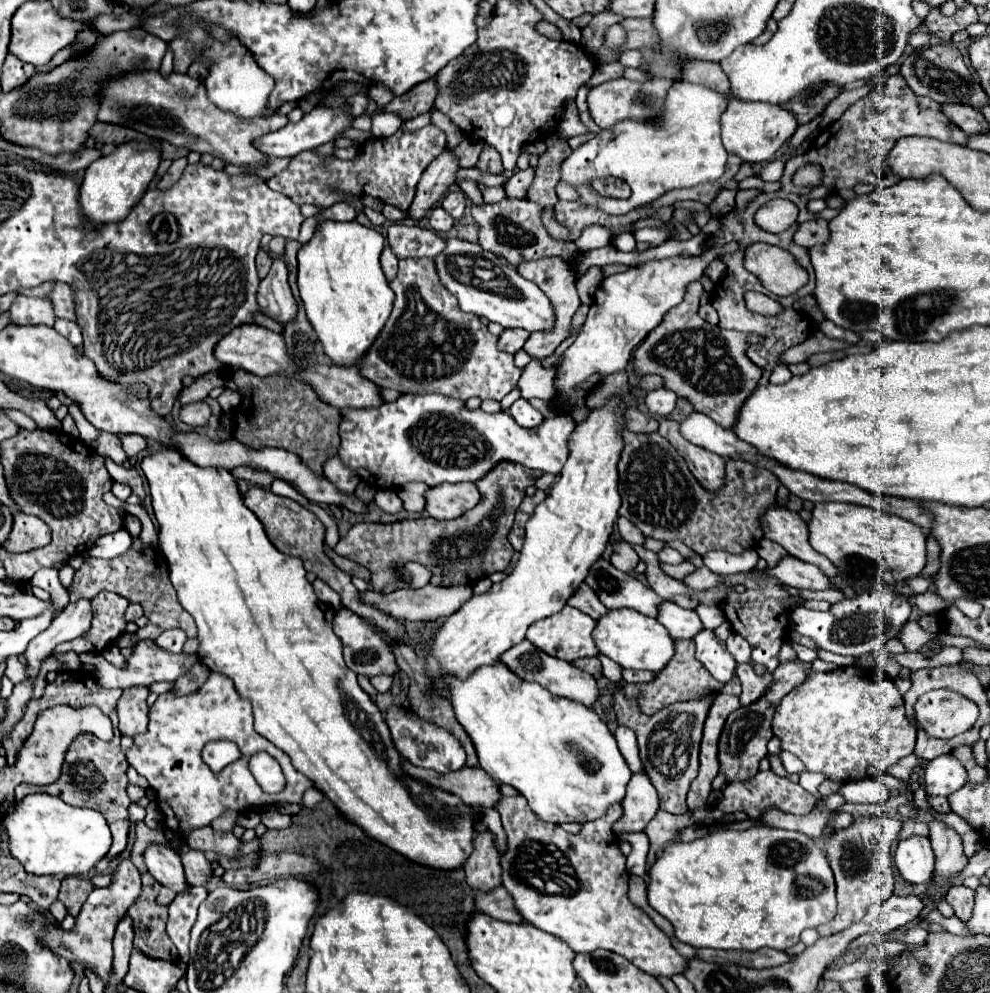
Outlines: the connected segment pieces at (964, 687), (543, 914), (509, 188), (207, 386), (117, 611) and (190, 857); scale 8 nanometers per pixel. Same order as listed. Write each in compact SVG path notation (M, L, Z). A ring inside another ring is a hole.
M922 668L922 670L916 670L910 674L910 680L912 680L912 688L906 692L904 696L904 702L906 702L906 714L908 718L912 718L910 722L918 722L914 718L914 702L918 700L918 696L922 696L924 692L932 690L932 688L948 688L948 690L954 690L962 696L966 696L966 692L970 692L968 684L968 676L966 672L962 670L956 670L956 668Z
M522 794L502 796L496 809L508 836L508 848L500 856L502 886L510 892L516 910L526 922L562 938L574 952L592 952L596 948L604 948L628 958L636 968L652 976L672 976L676 972L684 972L686 958L672 948L668 936L648 918L648 914L628 900L626 856L620 852L618 836L612 832L612 824L622 816L620 804L612 806L602 818L586 822L578 834L568 834L560 826L542 822L538 816L534 816Z
M528 166L526 170L520 170L520 172L516 172L508 182L506 182L506 194L512 198L524 198L524 194L526 194L526 190L528 190L528 186L532 184L532 178L534 178L534 168L532 166Z
M208 372L204 376L194 378L192 386L184 388L178 398L180 398L182 404L190 404L190 402L196 402L196 400L206 400L208 394L210 394L210 390L214 390L220 384L222 384L220 374L218 372Z
M100 592L92 600L94 618L90 630L80 638L62 642L60 646L56 646L56 652L74 650L78 654L84 654L84 652L102 652L108 646L112 646L114 640L126 630L128 622L124 618L124 612L128 604L130 602L124 596L118 596L114 592Z
M196 850L186 852L182 856L182 864L186 870L186 882L190 886L208 886L208 882L214 876L212 864L204 858L202 852L196 852Z

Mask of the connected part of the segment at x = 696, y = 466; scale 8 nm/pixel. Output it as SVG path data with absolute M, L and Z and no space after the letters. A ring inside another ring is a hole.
M662 418L658 432L678 450L678 454L688 462L690 472L706 486L706 490L718 490L724 484L724 458L718 454L710 454L710 450L702 450L692 442L686 442L682 434L678 434L678 422Z

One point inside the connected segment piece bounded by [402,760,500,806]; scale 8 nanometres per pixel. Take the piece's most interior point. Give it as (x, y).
(473, 785)

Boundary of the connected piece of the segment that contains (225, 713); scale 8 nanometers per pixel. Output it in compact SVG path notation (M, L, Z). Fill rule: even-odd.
M210 672L208 680L192 694L176 696L174 690L160 694L148 716L148 730L134 738L134 744L126 752L126 758L128 764L148 780L150 788L156 790L158 808L164 814L164 826L172 830L172 834L180 838L180 842L186 842L190 830L210 826L210 822L220 818L226 810L246 812L278 802L300 802L302 794L308 788L314 788L314 782L292 766L290 756L286 756L284 750L280 750L254 730L250 702L242 700L234 690L232 680L220 672ZM214 740L230 740L238 744L242 752L236 762L228 764L220 772L212 772L210 766L202 760L202 748ZM256 752L268 752L280 762L286 776L286 786L282 792L266 794L256 784L248 768L248 760Z

